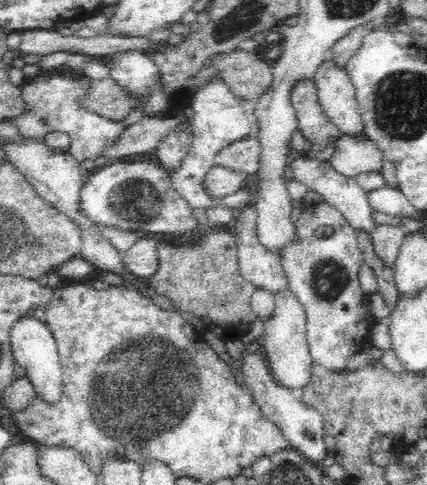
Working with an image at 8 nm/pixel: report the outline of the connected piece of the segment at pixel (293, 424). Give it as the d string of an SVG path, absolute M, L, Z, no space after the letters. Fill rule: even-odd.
M246 352L246 358L244 358L244 364L242 364L240 374L242 374L242 382L246 382L246 386L252 388L254 398L256 398L256 404L262 408L264 416L270 418L272 422L276 422L276 426L282 430L282 436L286 438L288 446L290 446L294 452L298 452L302 458L306 458L308 462L320 466L320 464L322 464L322 458L332 454L332 452L328 452L326 446L324 446L326 428L324 428L322 414L320 414L318 410L314 410L314 408L302 404L300 394L296 394L294 390L282 388L282 386L278 386L278 384L272 380L272 372L270 372L268 360L264 358L262 352L258 352L258 354Z

